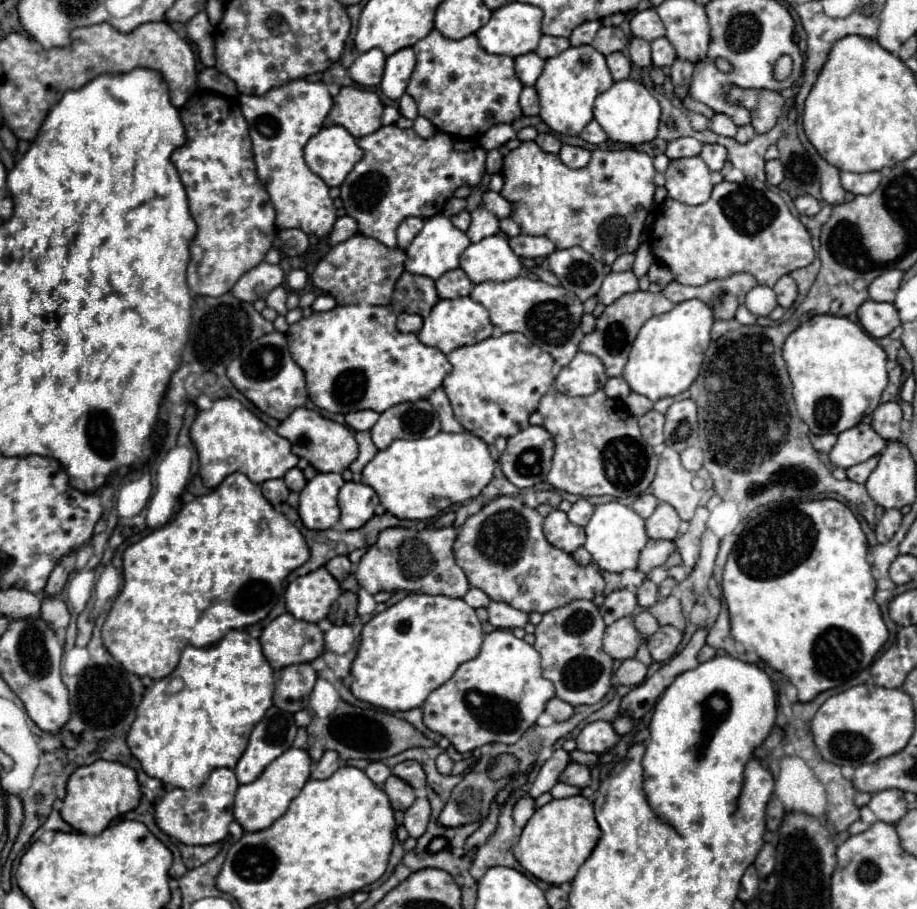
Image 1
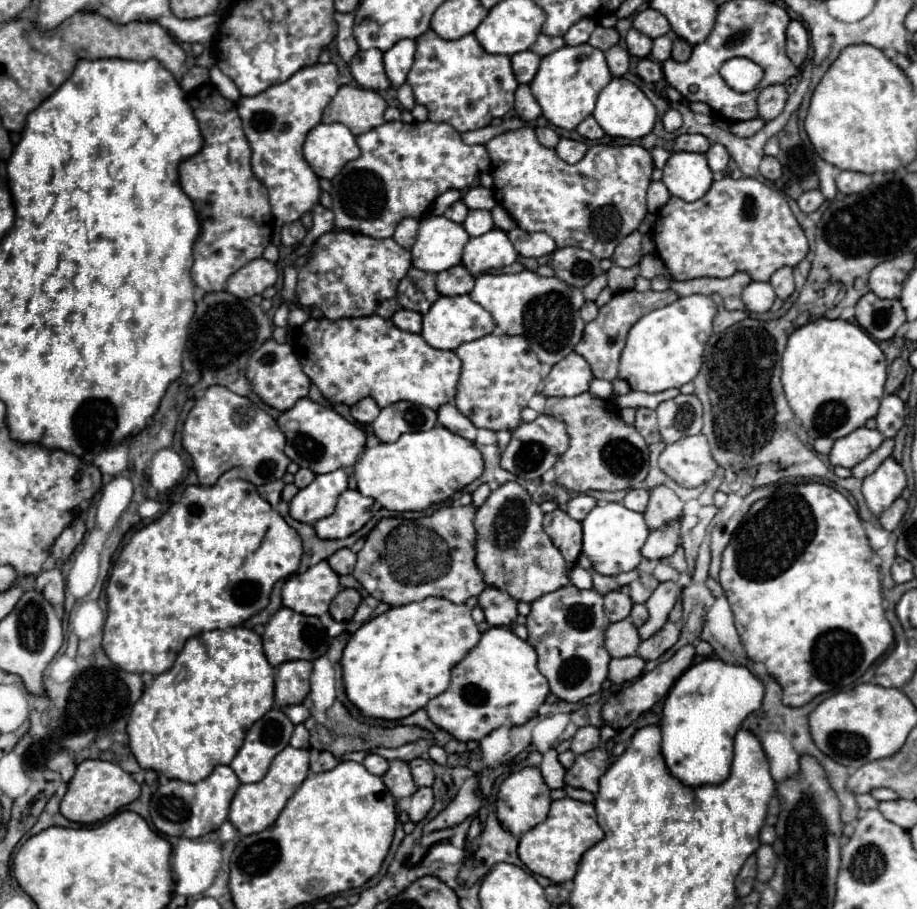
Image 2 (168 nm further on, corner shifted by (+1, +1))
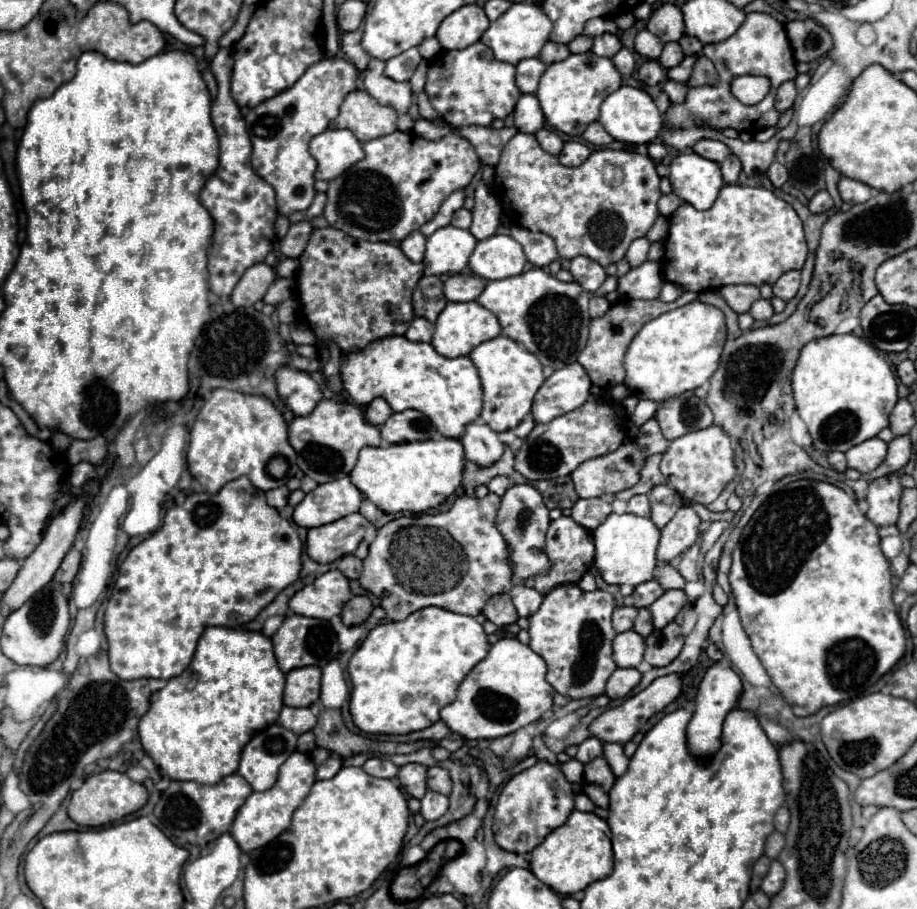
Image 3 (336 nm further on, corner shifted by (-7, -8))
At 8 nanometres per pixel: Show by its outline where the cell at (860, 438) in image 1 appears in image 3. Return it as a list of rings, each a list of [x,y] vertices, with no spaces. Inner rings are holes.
[[[880,438],[864,440],[862,444],[858,444],[846,452],[848,468],[854,468],[862,474],[876,470],[884,462],[884,458],[886,458],[886,442],[882,442]]]

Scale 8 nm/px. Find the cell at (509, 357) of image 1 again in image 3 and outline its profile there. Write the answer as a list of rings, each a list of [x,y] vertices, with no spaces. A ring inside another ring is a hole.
[[[500,334],[498,338],[492,338],[488,342],[482,342],[478,348],[470,352],[472,362],[476,364],[484,388],[484,408],[482,408],[482,420],[494,428],[496,432],[510,430],[522,422],[526,414],[530,414],[534,394],[544,382],[542,364],[540,360],[522,348],[518,342],[510,340],[508,336]]]

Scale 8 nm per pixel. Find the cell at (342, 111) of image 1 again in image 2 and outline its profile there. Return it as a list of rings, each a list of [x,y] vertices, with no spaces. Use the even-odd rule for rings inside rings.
[[[342,85],[334,99],[328,103],[322,115],[322,123],[342,123],[346,125],[352,135],[362,135],[378,125],[384,123],[384,111],[386,111],[386,101],[372,89],[362,89],[356,85]]]

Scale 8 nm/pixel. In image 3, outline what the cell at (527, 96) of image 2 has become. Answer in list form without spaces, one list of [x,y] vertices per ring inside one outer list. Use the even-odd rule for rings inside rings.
[[[522,94],[514,110],[514,126],[520,132],[534,134],[538,132],[538,128],[542,128],[542,124],[544,124],[544,116],[540,110],[538,98],[534,94]]]

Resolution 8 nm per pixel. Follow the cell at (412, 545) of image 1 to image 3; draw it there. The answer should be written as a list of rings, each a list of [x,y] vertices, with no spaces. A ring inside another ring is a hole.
[[[488,492],[484,498],[464,494],[446,512],[406,514],[390,520],[370,544],[360,586],[380,600],[388,620],[404,620],[426,606],[478,616],[488,598],[512,588],[510,546],[494,524],[498,506],[498,494]]]

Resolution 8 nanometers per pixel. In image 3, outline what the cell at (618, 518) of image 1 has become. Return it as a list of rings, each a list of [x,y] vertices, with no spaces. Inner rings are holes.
[[[610,514],[594,532],[596,558],[594,564],[608,584],[630,584],[638,586],[654,578],[656,568],[656,548],[660,542],[660,530],[650,518],[640,518],[634,514]]]

